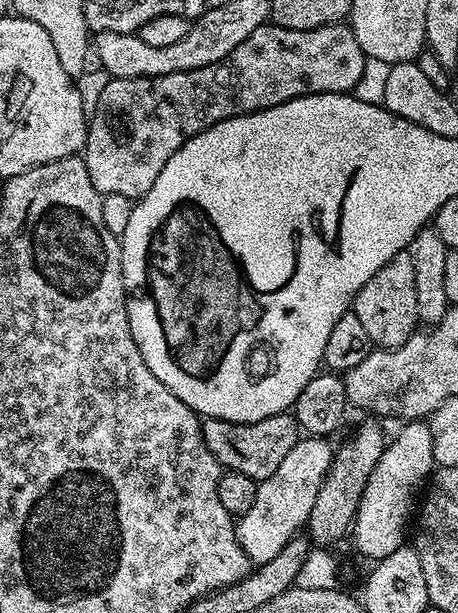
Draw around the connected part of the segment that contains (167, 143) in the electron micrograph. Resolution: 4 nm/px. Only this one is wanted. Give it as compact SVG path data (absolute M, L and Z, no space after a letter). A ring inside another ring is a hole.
M266 23L258 27L250 39L242 39L242 43L238 43L226 59L210 63L210 67L157 77L111 78L98 99L97 109L90 115L88 138L84 140L82 150L86 171L90 171L90 183L94 183L101 195L109 193L142 198L150 187L154 187L154 179L162 175L162 167L170 163L170 155L174 155L174 151L182 148L194 135L214 127L214 123L278 107L290 99L309 97L315 93L351 94L358 79L362 79L365 60L362 47L358 47L358 39L354 39L354 31L347 24L323 25L310 31L290 31L286 27Z

